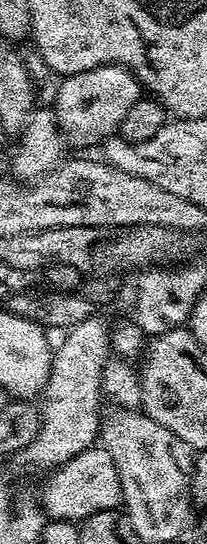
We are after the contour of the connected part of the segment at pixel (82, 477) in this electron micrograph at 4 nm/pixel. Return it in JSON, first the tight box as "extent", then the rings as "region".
{"extent":[39,446,122,522],"region":[[[94,446],[75,454],[67,463],[48,473],[45,489],[39,492],[39,503],[49,520],[80,522],[91,514],[112,512],[122,507],[119,474],[115,462],[105,449]]]}

